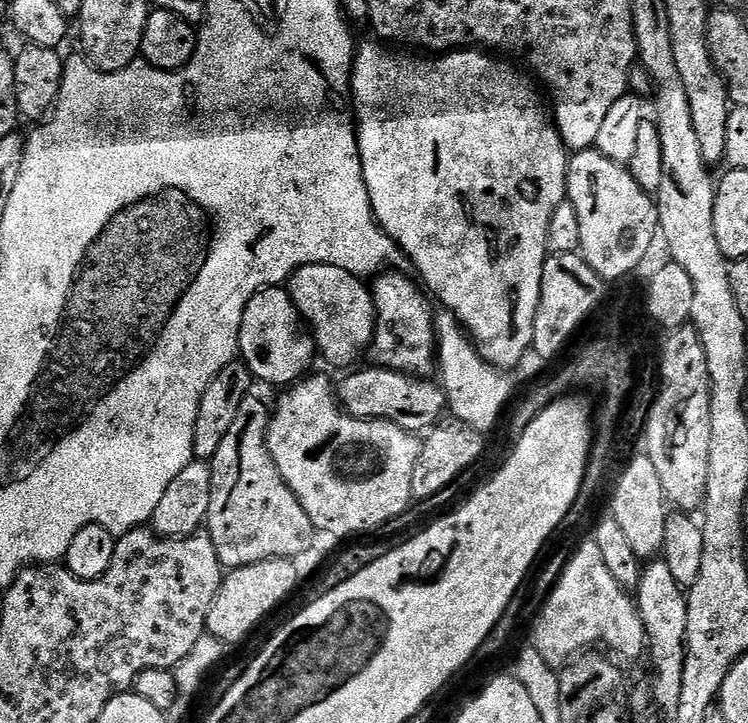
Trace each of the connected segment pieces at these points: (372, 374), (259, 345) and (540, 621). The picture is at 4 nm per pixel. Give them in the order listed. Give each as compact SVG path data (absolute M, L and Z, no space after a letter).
M371 367L361 372L349 371L349 376L338 384L338 400L347 415L359 420L389 420L417 434L427 433L440 423L448 408L448 398L439 383L431 384L431 379L407 376L393 368Z
M287 287L262 288L254 298L250 298L240 323L239 355L257 381L291 386L309 375L308 367L312 359L317 359L318 349Z
M586 539L585 544L573 554L572 561L565 566L556 589L549 594L532 628L531 647L536 648L548 664L563 666L591 649L588 648L591 644L605 644L609 653L617 652L612 654L636 660L640 655L645 655L647 642L635 599L607 570L594 540Z

